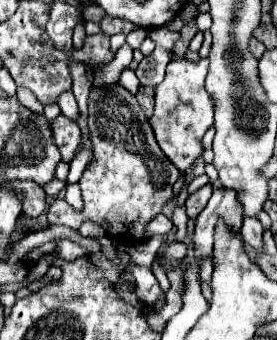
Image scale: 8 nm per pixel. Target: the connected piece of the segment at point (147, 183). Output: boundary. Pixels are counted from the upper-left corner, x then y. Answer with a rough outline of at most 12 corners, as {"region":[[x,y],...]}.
{"region":[[121,85],[91,87],[93,159],[83,209],[49,225],[93,221],[145,243],[179,171]]}

